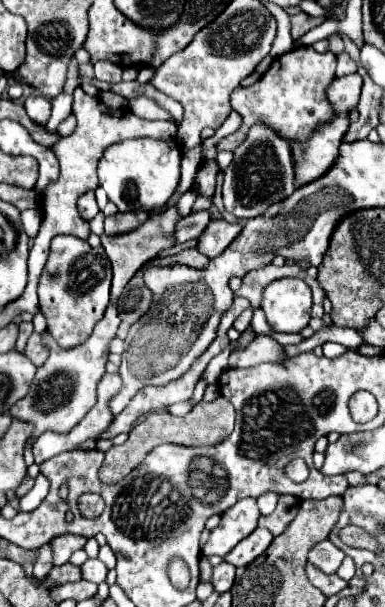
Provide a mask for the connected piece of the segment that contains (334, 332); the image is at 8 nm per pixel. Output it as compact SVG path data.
M333 326L317 331L312 337L297 345L284 346L283 350L286 357L290 358L304 352L311 352L328 341L350 348L357 348L366 343L355 330Z

